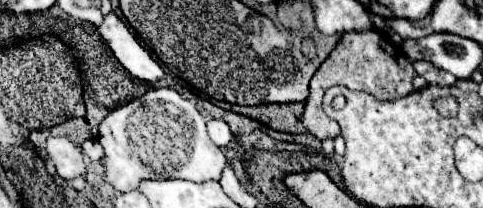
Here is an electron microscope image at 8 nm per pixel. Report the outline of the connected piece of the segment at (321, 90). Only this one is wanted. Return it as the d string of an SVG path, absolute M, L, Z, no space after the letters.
M366 31L366 33L344 33L338 45L332 49L328 59L318 67L310 81L310 95L306 99L302 123L306 125L308 133L316 135L318 139L334 139L340 133L340 125L326 117L322 111L322 97L328 87L344 85L356 87L358 91L366 91L376 99L396 99L400 95L412 93L412 75L416 75L408 57L380 31Z

